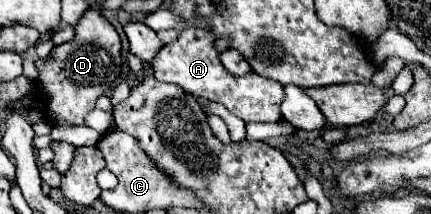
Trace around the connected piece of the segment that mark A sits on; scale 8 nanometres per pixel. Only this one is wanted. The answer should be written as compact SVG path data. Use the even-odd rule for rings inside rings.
M197 27L183 29L175 43L163 45L161 51L153 57L151 65L153 65L155 77L165 83L175 83L197 97L225 105L233 115L237 115L245 123L249 123L249 121L279 123L281 121L279 107L283 101L283 85L273 79L265 79L253 71L247 75L241 75L241 77L231 75L221 65L221 61L217 57L219 53L213 49L213 41L215 41L215 37L211 33L207 33L205 29L197 29Z

